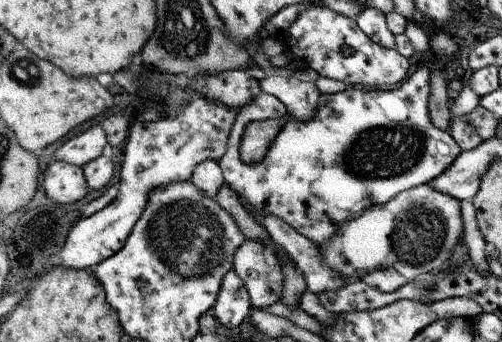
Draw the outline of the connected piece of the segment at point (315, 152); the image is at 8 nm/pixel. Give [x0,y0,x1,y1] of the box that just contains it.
[220,20,461,245]

